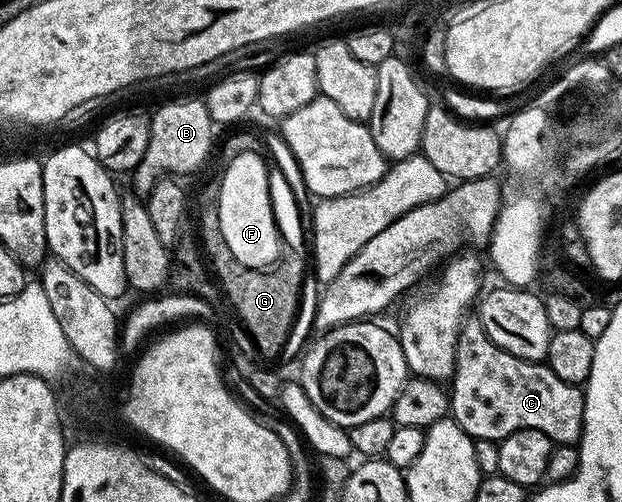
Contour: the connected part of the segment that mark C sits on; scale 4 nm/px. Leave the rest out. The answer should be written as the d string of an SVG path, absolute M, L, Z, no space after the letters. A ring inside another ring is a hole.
M468 319L460 331L456 348L456 372L450 382L450 413L460 430L476 441L495 441L514 435L519 429L542 431L556 445L576 445L584 434L584 394L579 385L566 383L550 371L547 363L518 359L510 351L502 351L486 335L479 320Z

